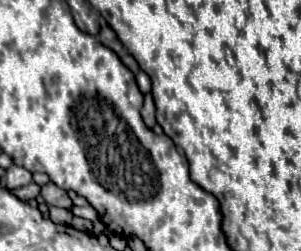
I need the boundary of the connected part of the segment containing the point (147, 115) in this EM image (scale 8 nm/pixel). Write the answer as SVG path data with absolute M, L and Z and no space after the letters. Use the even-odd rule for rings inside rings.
M144 94L144 106L142 106L142 120L148 128L154 128L156 124L156 118L154 118L154 100L152 100L152 94Z

